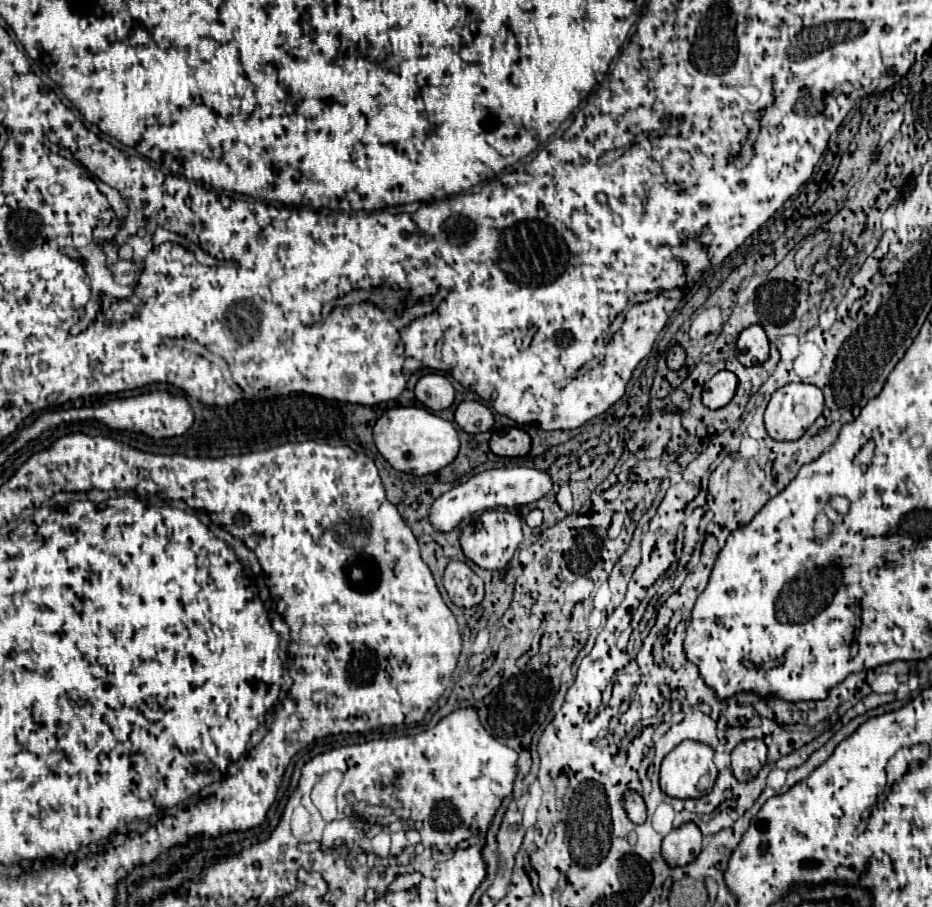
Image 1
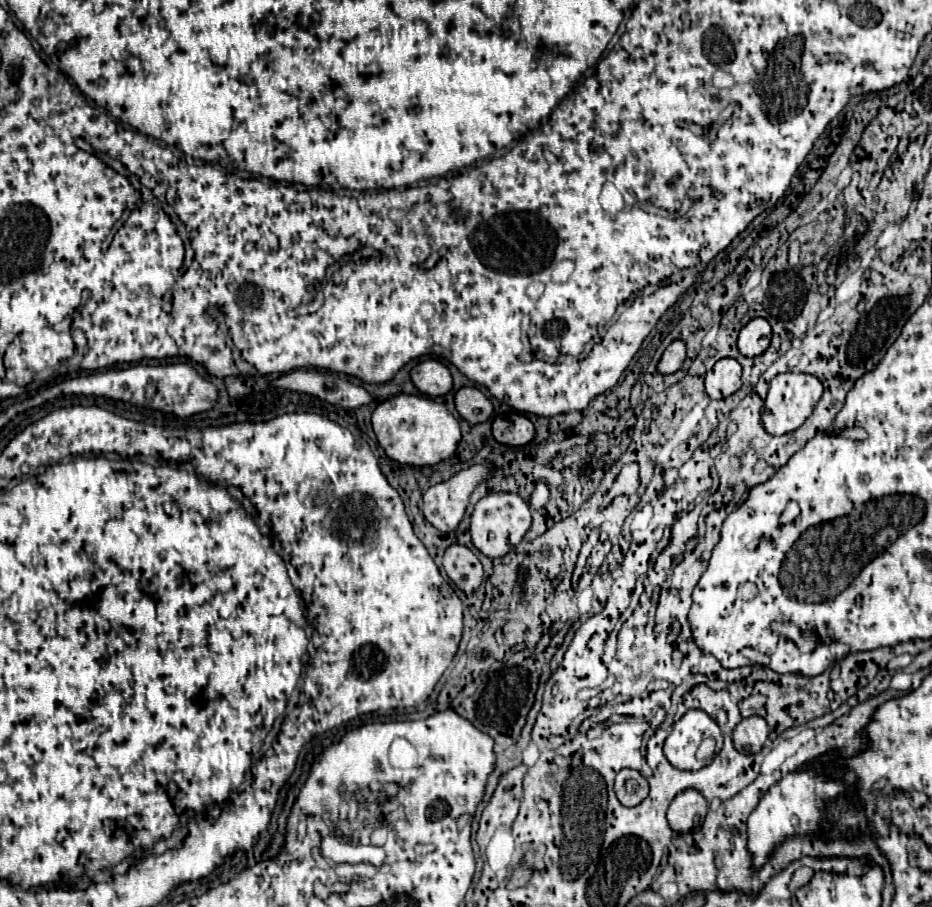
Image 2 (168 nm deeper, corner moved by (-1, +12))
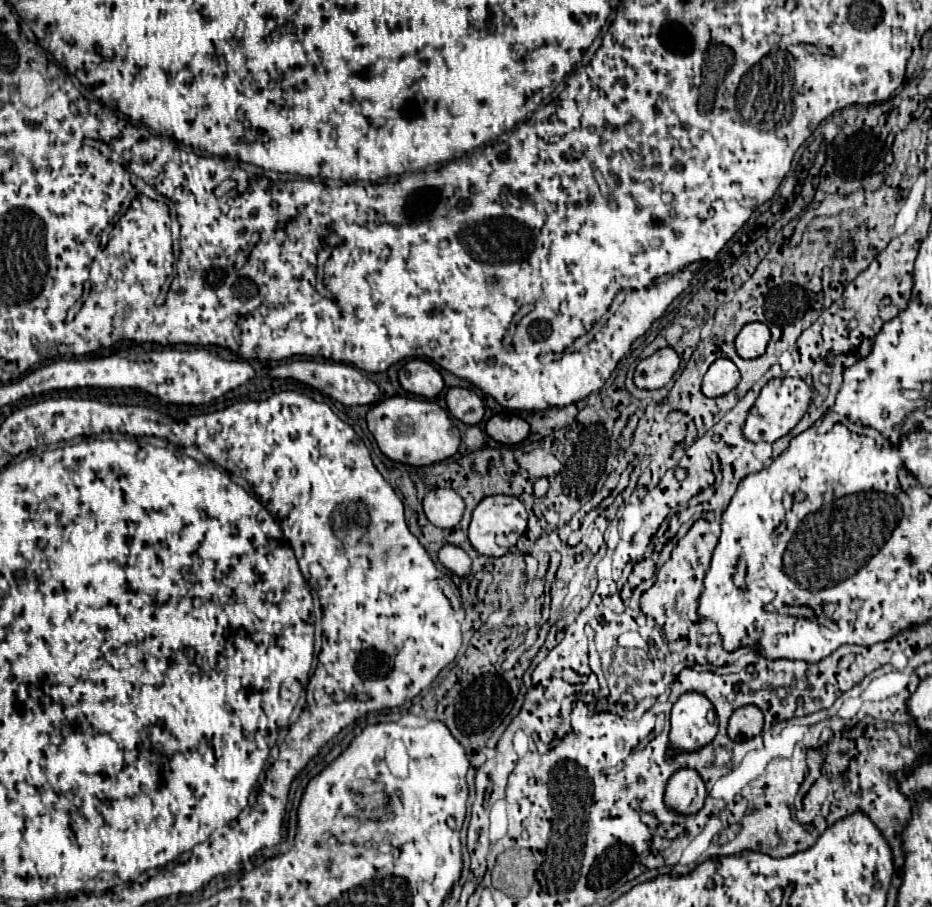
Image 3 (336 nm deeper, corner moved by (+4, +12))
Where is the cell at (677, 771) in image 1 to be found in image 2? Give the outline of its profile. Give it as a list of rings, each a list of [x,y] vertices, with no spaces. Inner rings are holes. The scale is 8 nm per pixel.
[[[702,710],[686,712],[672,728],[664,742],[664,756],[678,770],[696,772],[706,766],[706,762],[696,760],[696,748],[704,738],[714,738],[716,748],[722,748],[722,734],[718,724]]]

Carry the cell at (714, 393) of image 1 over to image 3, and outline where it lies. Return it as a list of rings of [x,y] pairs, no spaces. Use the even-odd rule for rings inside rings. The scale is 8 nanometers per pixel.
[[[719,358],[709,366],[703,378],[703,394],[707,398],[723,396],[739,384],[739,378],[741,378],[739,368],[729,358]]]

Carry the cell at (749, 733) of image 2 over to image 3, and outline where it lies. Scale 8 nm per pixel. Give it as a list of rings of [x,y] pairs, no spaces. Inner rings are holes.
[[[753,704],[737,708],[729,720],[729,736],[733,740],[753,738],[761,734],[761,728],[763,728],[763,712]]]

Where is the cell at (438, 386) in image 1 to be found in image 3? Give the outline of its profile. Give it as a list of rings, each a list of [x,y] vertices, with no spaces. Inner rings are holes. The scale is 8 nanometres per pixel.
[[[409,360],[399,370],[399,384],[405,392],[433,398],[443,390],[441,374],[425,360]]]

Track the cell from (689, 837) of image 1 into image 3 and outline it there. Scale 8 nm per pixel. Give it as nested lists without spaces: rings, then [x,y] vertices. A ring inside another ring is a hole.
[[[679,768],[667,782],[667,806],[677,812],[699,812],[705,802],[705,782],[693,768]]]

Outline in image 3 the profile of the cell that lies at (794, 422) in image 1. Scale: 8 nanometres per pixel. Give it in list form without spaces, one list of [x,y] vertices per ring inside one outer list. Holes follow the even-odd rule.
[[[773,378],[773,380],[769,380],[763,386],[761,394],[757,396],[753,408],[747,414],[747,420],[743,424],[743,436],[749,442],[773,444],[777,438],[781,438],[793,430],[793,426],[803,418],[809,402],[811,402],[811,388],[801,378]]]

